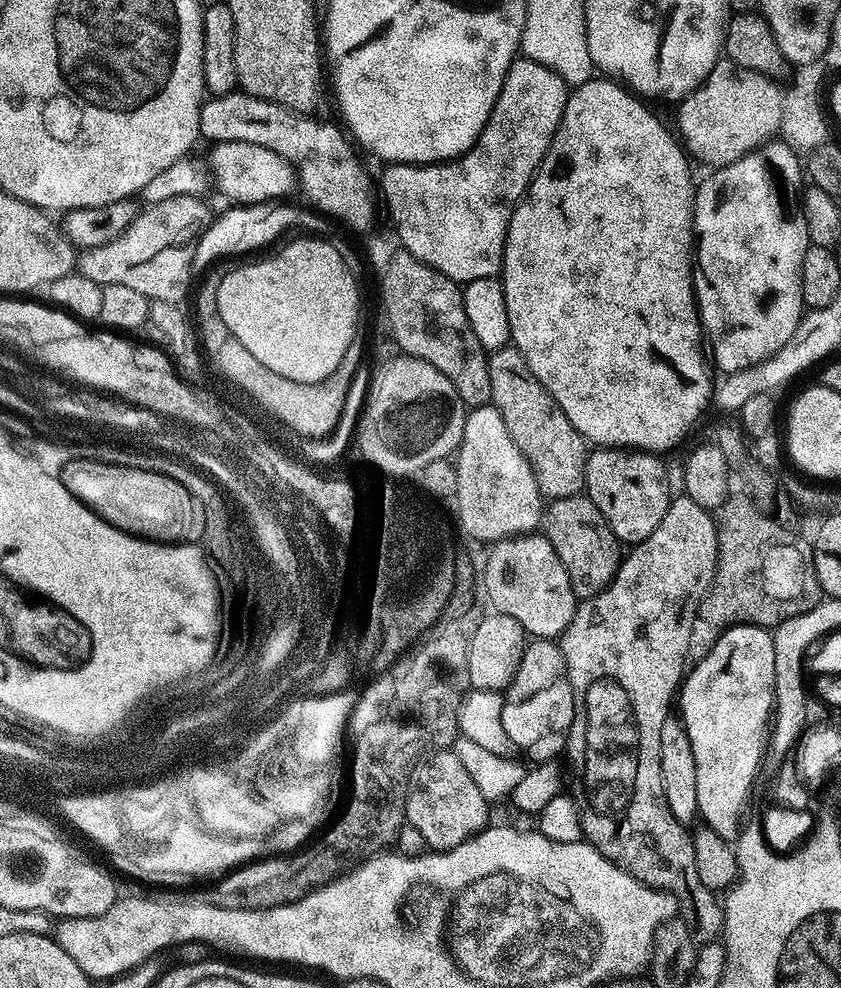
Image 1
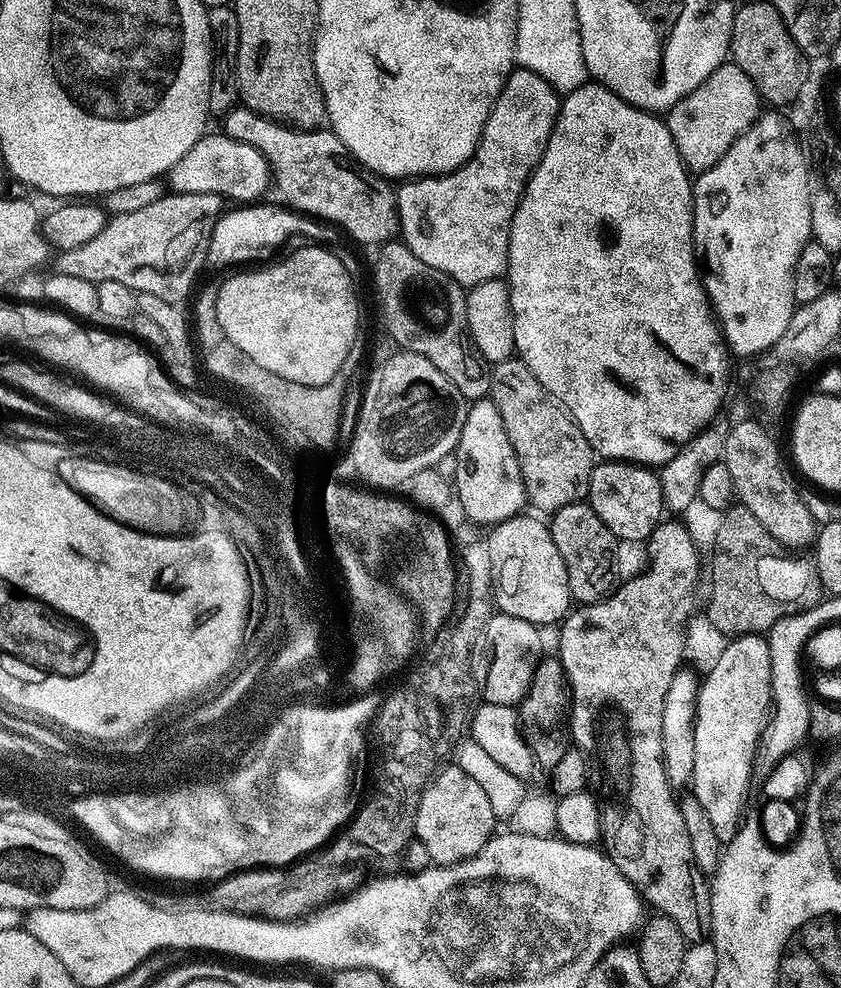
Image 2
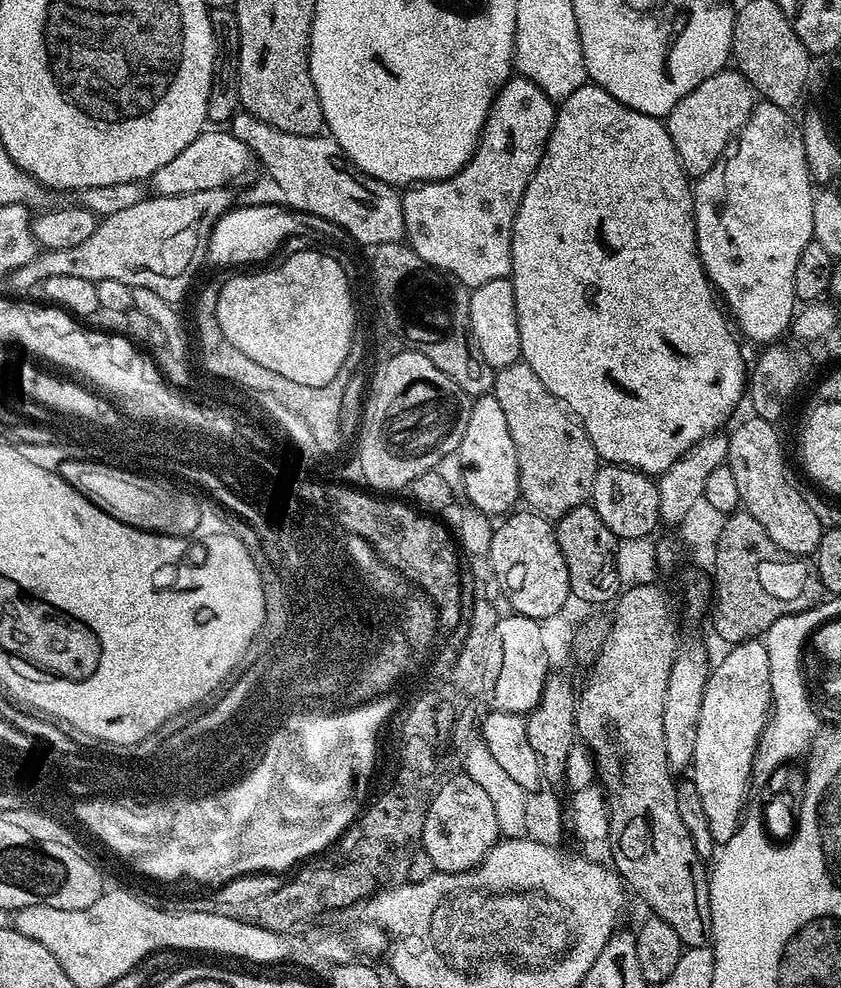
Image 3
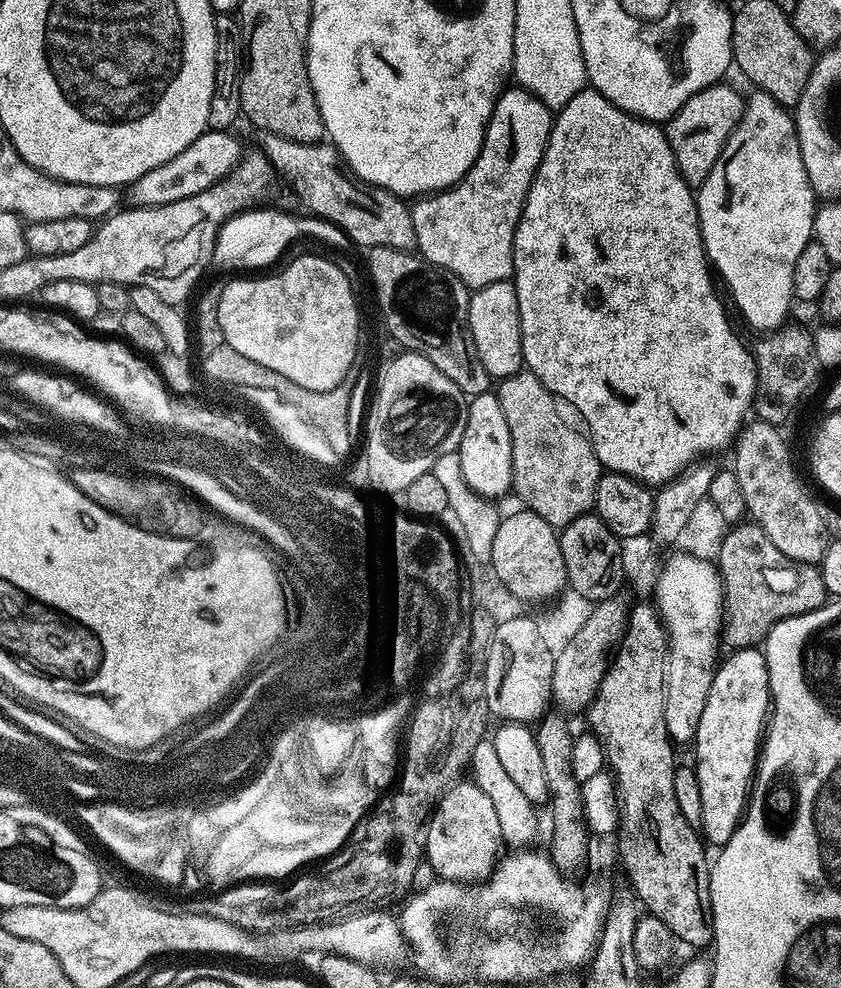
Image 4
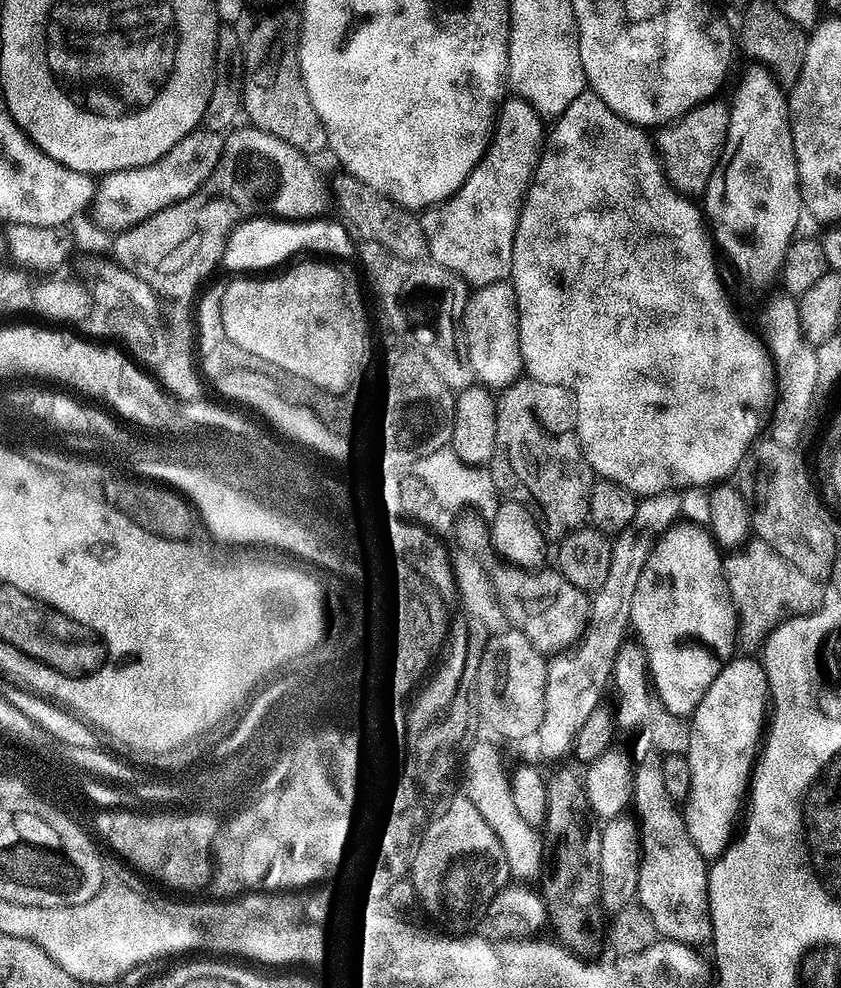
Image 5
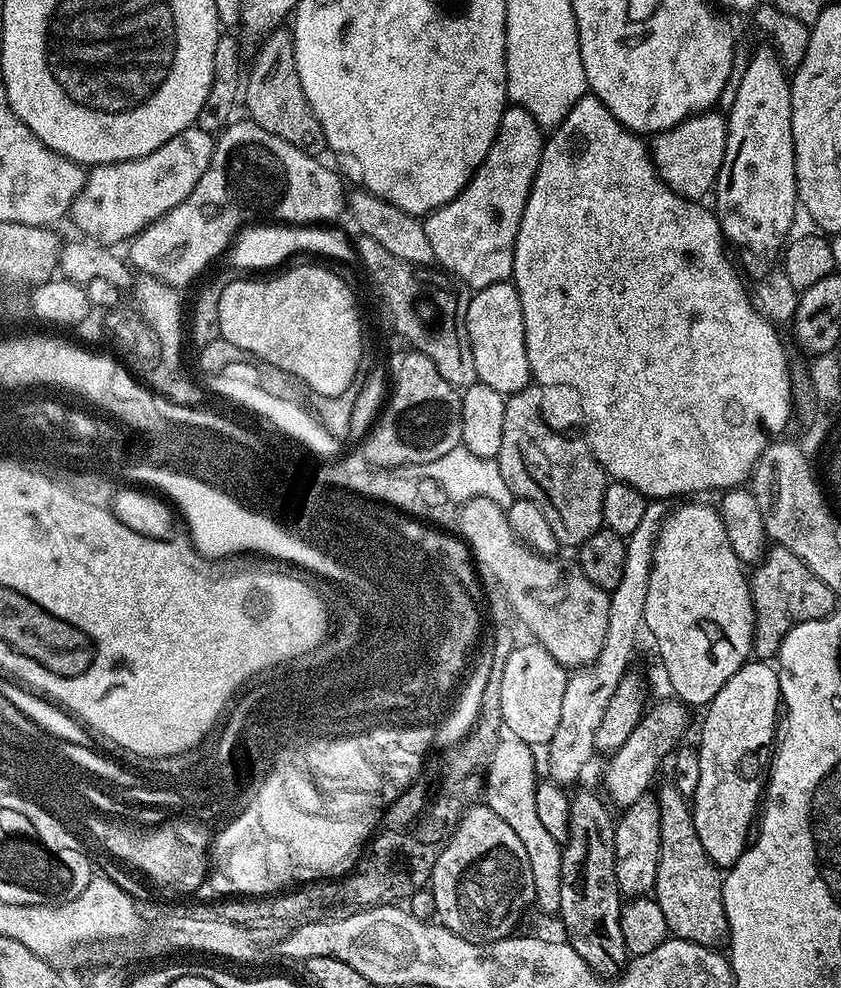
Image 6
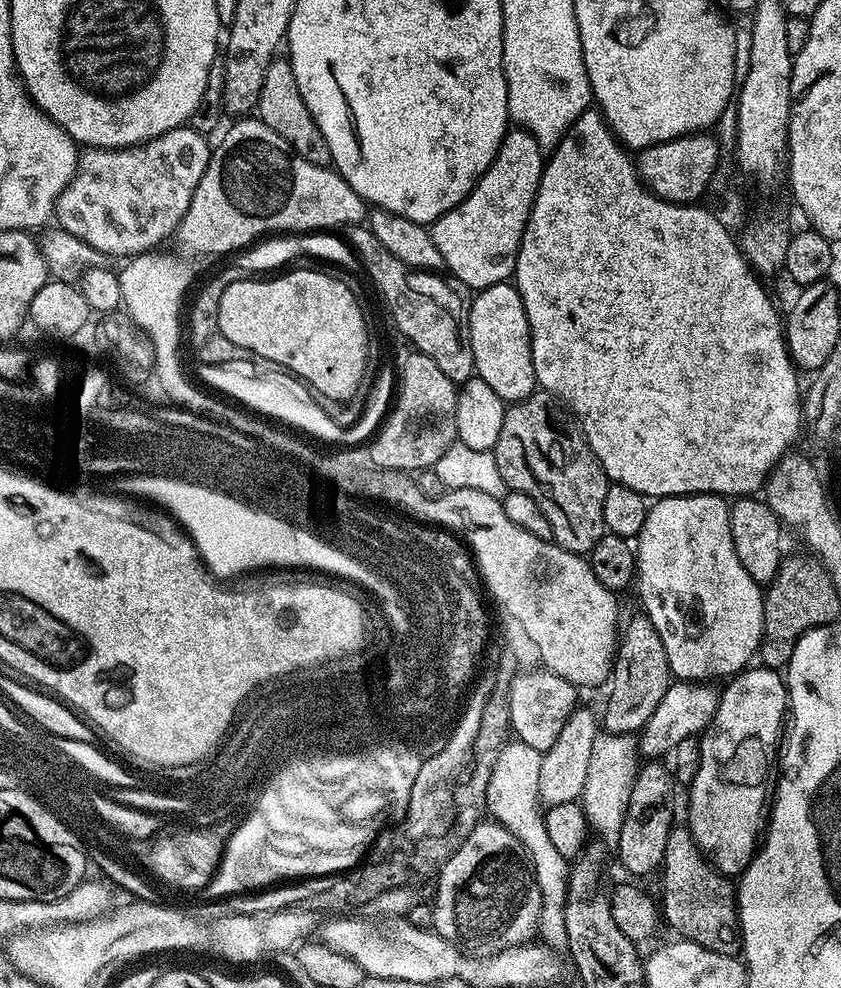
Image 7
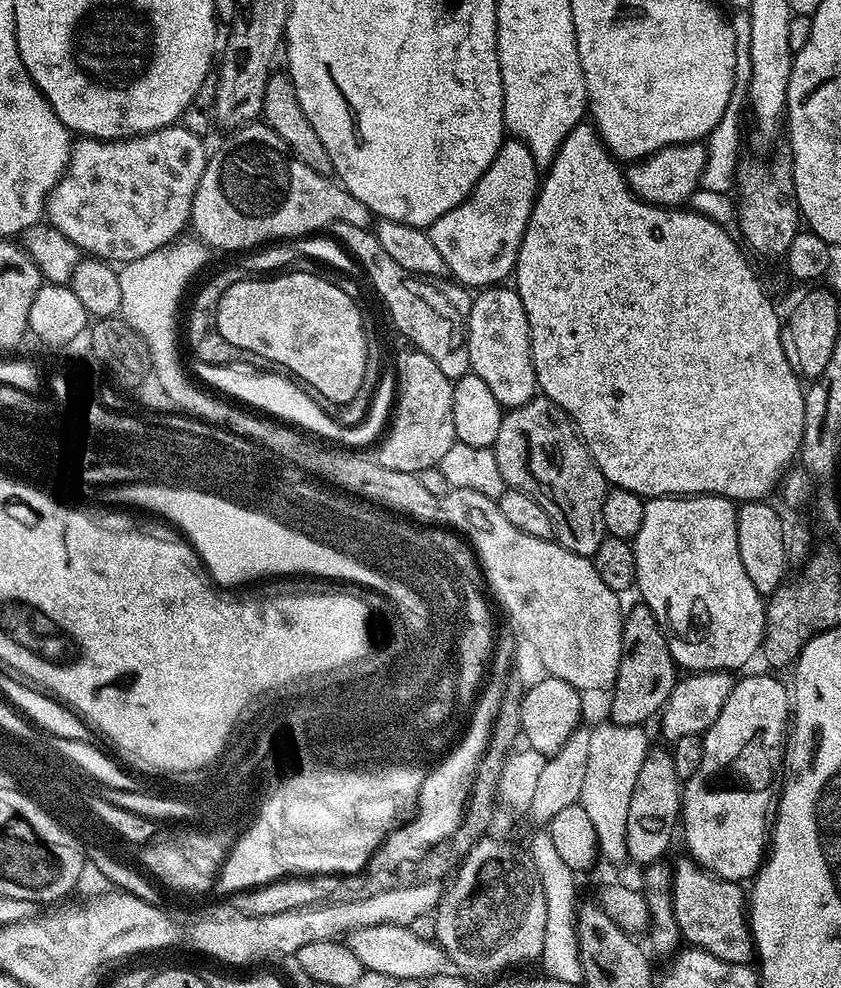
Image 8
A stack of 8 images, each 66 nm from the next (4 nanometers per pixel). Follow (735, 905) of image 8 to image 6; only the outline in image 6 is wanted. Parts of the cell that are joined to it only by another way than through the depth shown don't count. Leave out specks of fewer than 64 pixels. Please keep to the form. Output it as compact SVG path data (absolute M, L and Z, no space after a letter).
M675 790L658 796L660 806L660 849L654 879L654 899L673 937L695 944L716 946L725 939L728 923L720 897L721 873L704 853L698 830L694 830L689 801Z

